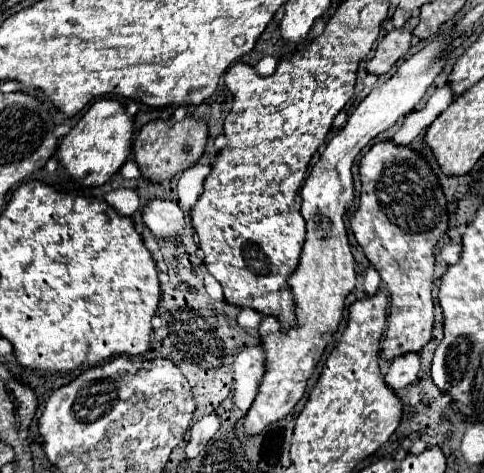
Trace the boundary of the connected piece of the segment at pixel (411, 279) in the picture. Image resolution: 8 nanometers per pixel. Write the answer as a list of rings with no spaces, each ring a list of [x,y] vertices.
[[[393,140],[377,142],[361,158],[359,174],[363,188],[359,206],[351,216],[351,230],[391,294],[383,358],[393,360],[405,352],[419,352],[431,340],[435,244],[447,232],[447,198],[427,158],[409,146],[397,146]]]

